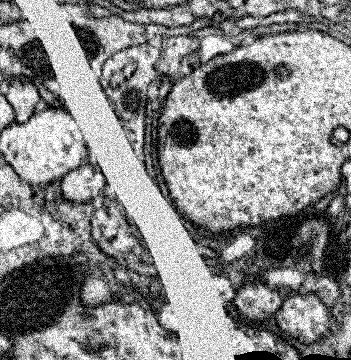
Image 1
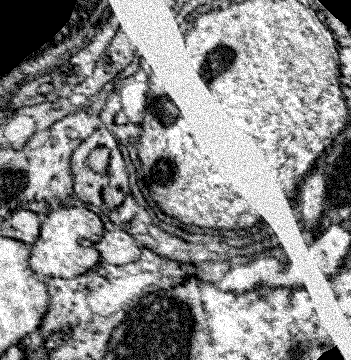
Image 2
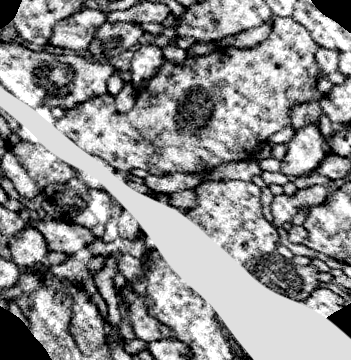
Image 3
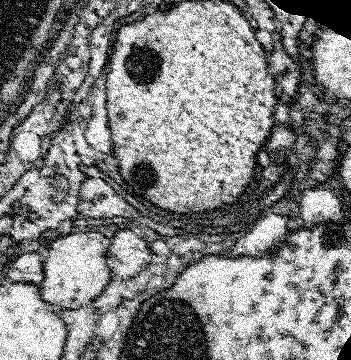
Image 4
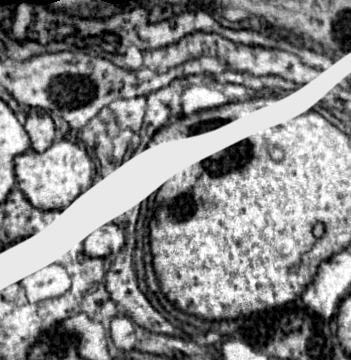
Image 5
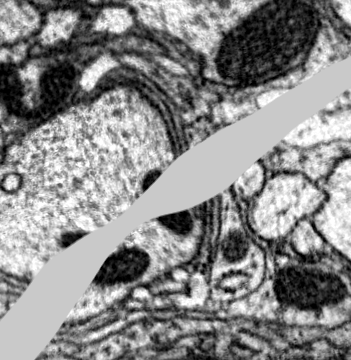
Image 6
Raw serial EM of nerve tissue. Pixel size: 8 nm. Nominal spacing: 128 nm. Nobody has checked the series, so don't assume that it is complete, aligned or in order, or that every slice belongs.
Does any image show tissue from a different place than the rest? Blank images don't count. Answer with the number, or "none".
3

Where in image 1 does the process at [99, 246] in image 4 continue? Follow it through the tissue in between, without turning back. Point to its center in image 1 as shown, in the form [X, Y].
[49, 147]

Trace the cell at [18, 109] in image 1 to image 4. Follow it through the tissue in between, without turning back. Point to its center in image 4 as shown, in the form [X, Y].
[28, 267]

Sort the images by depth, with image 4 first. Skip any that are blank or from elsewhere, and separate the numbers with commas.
4, 2, 6, 1, 5

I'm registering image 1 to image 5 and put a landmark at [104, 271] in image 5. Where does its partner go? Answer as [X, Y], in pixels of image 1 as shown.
[87, 218]

